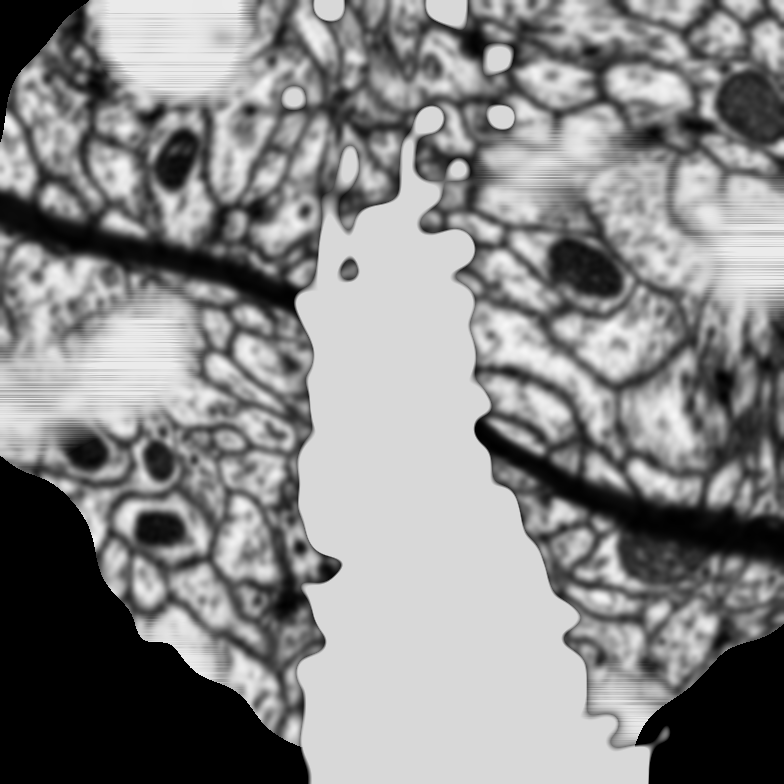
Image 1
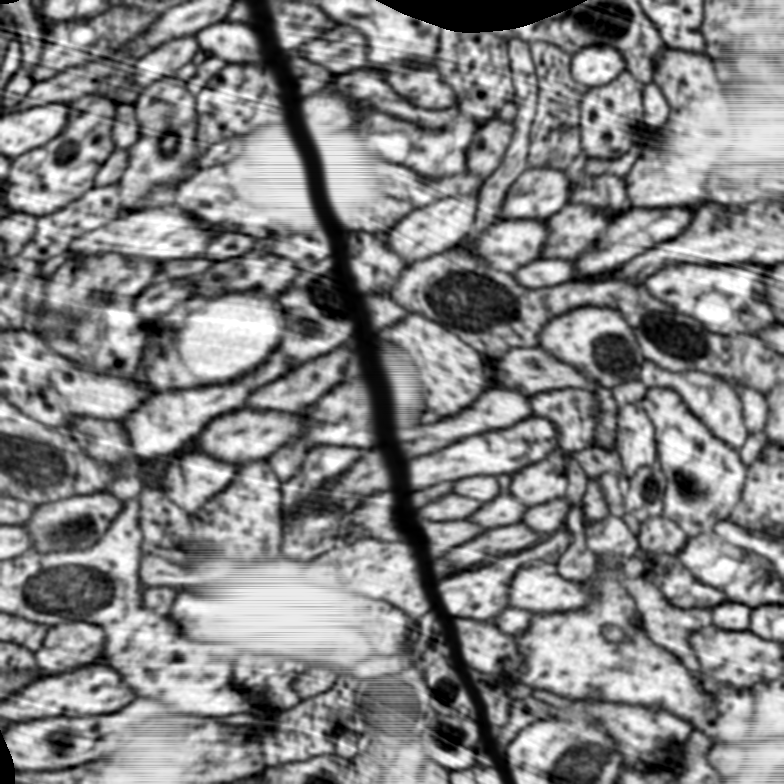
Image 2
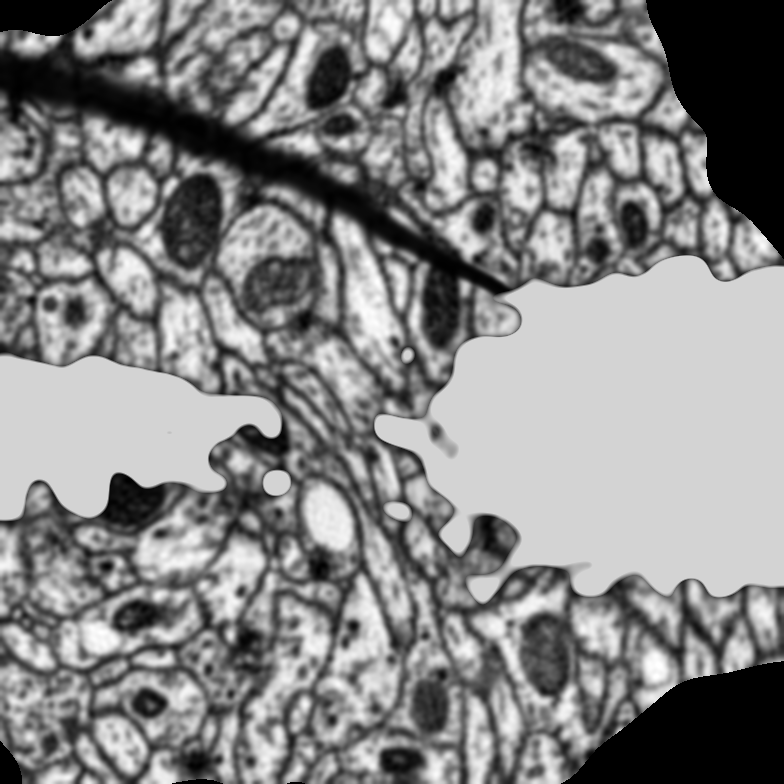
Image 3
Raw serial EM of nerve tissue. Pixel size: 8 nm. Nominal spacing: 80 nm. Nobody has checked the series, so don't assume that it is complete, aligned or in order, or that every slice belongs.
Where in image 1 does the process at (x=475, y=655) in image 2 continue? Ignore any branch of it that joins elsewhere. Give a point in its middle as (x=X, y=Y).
(x=529, y=119)

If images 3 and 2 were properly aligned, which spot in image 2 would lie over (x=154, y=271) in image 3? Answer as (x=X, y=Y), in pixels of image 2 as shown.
(x=439, y=251)

